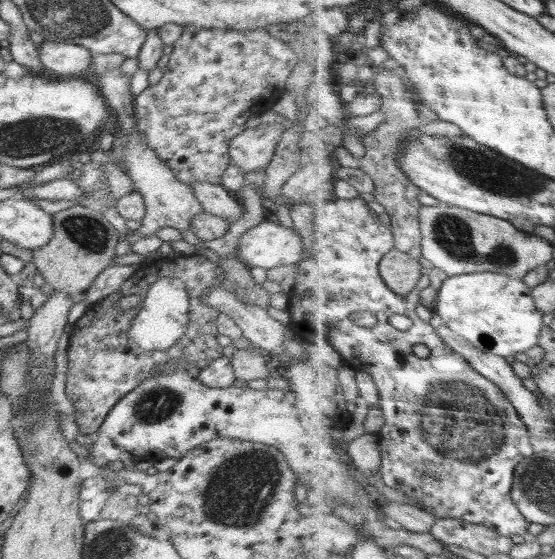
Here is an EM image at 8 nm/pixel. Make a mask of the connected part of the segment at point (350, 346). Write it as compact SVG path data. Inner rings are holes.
M358 196L355 199L335 199L328 201L326 204L318 203L312 206L314 212L312 213L312 250L310 250L310 256L307 256L304 260L297 264L297 272L294 280L294 287L292 292L281 300L281 303L285 306L285 309L290 313L290 322L288 325L289 334L295 341L301 342L309 350L320 349L322 345L323 351L327 351L329 354L333 354L337 357L337 362L348 364L352 368L355 368L358 372L367 372L372 375L375 384L379 388L380 400L378 407L383 412L385 417L385 425L380 431L381 439L381 451L382 451L382 466L381 475L385 484L390 488L394 488L407 494L410 497L417 498L418 506L421 504L422 508L427 511L433 512L438 519L450 519L458 518L466 521L467 523L484 524L488 528L495 530L502 536L514 536L519 534L526 539L529 539L533 535L528 532L530 528L530 520L524 513L521 512L520 507L516 504L513 499L513 488L515 487L515 470L519 467L519 464L524 459L531 458L534 455L534 444L532 444L532 438L530 438L530 431L528 425L523 421L519 410L515 408L515 405L508 399L507 393L504 392L496 381L490 380L483 373L478 372L471 361L464 355L456 352L450 344L444 341L444 338L440 336L436 328L431 322L426 322L418 316L416 308L420 306L420 296L422 292L432 285L431 277L428 275L428 271L423 272L424 278L421 280L419 287L410 295L409 298L399 293L394 292L387 282L382 277L380 266L382 260L388 255L388 252L396 249L395 233L394 229L388 228L382 220L380 220L380 213L376 210L372 210L368 206L368 202L364 198ZM362 310L368 310L370 313L374 313L378 317L378 324L373 328L364 328L364 326L358 326L352 322L352 314L354 312L362 312ZM396 314L404 315L412 320L413 326L408 330L402 332L398 328L394 328L390 324L390 318L396 316ZM416 344L425 344L431 350L431 355L427 358L420 358L416 356L414 352L414 346Z

